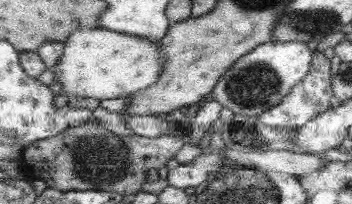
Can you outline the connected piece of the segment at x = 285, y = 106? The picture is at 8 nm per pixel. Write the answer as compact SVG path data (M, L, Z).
M315 51L313 63L314 66L311 67L309 74L291 89L290 94L283 98L280 103L277 103L275 107L271 107L270 110L257 117L263 125L293 132L294 129L302 126L305 122L309 122L311 118L329 108L329 99L333 97L331 79L329 79L329 58L325 59L323 53Z

